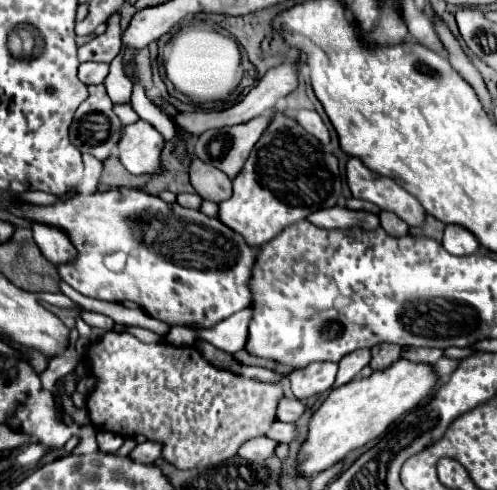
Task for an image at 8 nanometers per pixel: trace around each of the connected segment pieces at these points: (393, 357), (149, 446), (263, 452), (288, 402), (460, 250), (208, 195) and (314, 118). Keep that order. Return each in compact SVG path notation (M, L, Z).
M377 343L375 347L371 347L371 369L387 367L389 363L397 361L397 357L401 355L401 351L403 351L401 345L393 345L393 343Z
M145 441L145 443L139 443L129 455L131 455L131 459L137 459L139 463L153 463L155 459L159 459L161 451L163 451L163 443Z
M257 437L257 439L249 439L249 443L245 443L239 451L239 457L245 457L249 461L267 461L269 457L275 455L275 449L279 447L277 441L269 439L269 437Z
M283 399L279 403L279 419L281 421L297 421L305 413L307 405L303 405L299 399Z
M447 225L443 235L443 247L453 255L473 255L481 249L481 243L465 227Z
M193 159L189 173L191 173L191 185L203 199L213 203L221 203L229 199L233 191L231 179L225 173L221 173L217 167L209 163L201 163L199 159Z
M297 111L297 121L313 135L317 135L317 139L323 139L323 143L329 143L329 129L323 123L323 119L319 117L317 111Z

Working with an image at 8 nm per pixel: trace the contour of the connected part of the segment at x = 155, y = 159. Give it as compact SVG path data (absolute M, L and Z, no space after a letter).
M139 119L123 127L123 135L117 143L119 161L133 175L155 173L159 171L159 157L163 145L165 143L159 131L151 123Z

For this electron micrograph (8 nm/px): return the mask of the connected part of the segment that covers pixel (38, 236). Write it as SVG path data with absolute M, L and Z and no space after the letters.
M37 223L37 225L33 225L33 237L35 237L35 243L39 245L41 253L53 265L65 265L65 263L71 263L73 259L77 259L77 249L69 241L69 237L57 227Z

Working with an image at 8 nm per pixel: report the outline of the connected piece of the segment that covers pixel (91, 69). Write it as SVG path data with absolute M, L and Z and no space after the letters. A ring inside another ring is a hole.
M89 61L89 63L81 63L81 65L79 65L79 79L81 79L85 85L103 83L105 77L107 77L107 73L109 73L109 65L105 65L105 63Z

